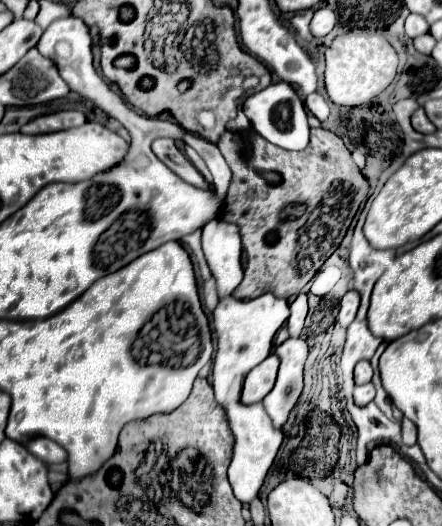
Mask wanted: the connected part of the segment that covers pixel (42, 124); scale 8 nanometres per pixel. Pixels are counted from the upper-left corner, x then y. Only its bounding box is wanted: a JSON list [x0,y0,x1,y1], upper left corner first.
[21,111,87,135]

